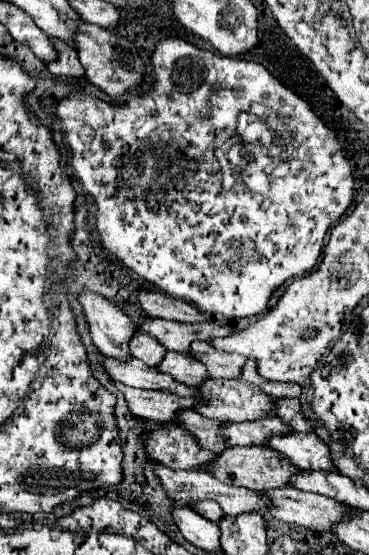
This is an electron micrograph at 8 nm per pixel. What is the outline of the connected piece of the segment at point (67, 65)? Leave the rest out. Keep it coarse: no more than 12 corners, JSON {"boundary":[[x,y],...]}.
{"boundary":[[55,38],[59,58],[47,64],[57,78],[85,78],[77,52]]}

